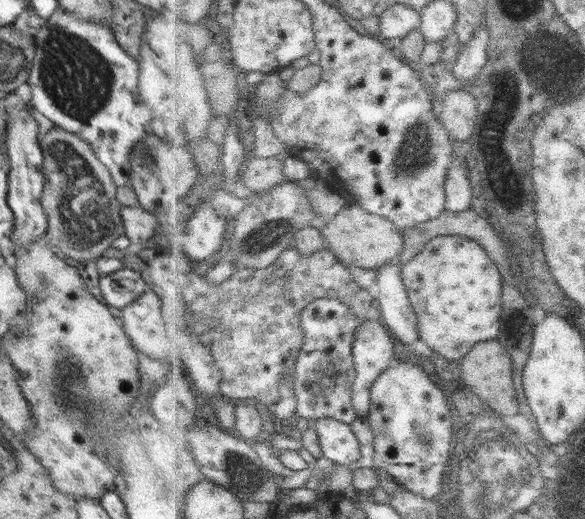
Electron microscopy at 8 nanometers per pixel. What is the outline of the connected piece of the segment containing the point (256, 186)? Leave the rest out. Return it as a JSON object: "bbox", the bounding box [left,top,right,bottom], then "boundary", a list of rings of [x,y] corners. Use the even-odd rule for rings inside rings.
{"bbox":[241,156,287,194],"boundary":[[[250,156],[241,172],[242,183],[254,194],[272,190],[287,181],[284,166],[286,166],[284,160],[274,156],[270,158]]]}

